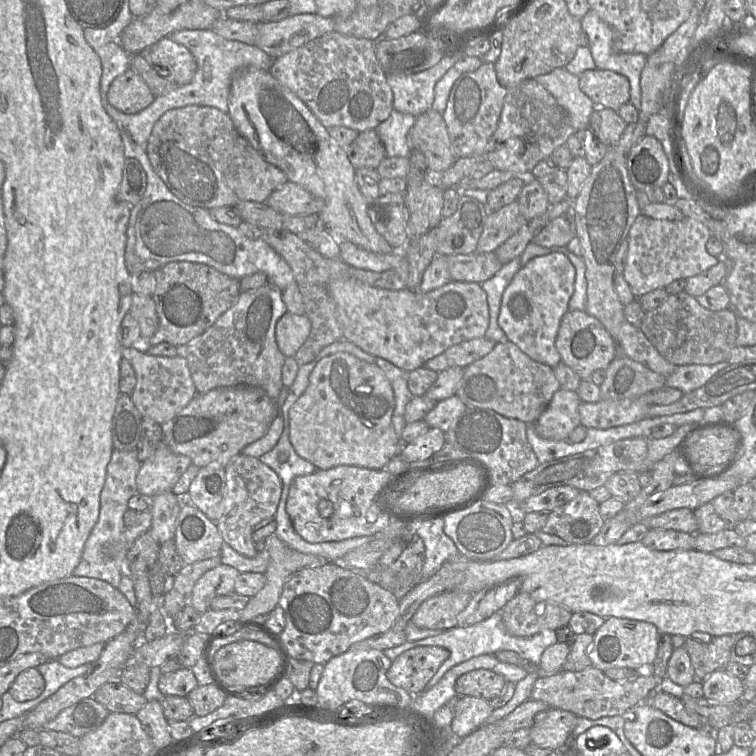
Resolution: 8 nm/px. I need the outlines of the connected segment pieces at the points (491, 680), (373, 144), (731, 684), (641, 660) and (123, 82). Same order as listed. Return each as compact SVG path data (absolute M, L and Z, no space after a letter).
M475 669L460 676L455 685L458 696L473 696L491 700L499 696L506 685L506 679L488 669Z
M373 129L359 133L352 144L344 150L355 169L377 169L386 157L384 145Z
M716 670L702 682L704 697L710 702L721 705L735 705L742 700L745 685L736 676L725 670Z
M608 617L593 634L594 640L589 650L593 667L605 672L611 668L630 668L638 670L654 662L658 649L659 631L649 622L627 618Z
M131 69L116 77L107 93L109 103L125 114L139 113L147 108L155 97L144 80Z

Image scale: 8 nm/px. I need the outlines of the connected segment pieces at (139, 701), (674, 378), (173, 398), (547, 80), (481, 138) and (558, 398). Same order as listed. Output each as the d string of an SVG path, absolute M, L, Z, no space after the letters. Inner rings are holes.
M119 680L99 687L92 696L110 713L136 713L147 703L144 695L140 695L123 685Z
M727 361L713 365L688 364L676 366L675 371L666 377L666 385L681 390L684 394L700 388L716 373L729 365Z
M141 344L122 348L122 355L134 368L136 385L129 396L142 417L163 424L173 418L197 394L186 358L179 355L174 357L153 356L143 351Z
M556 68L548 74L539 75L535 80L543 86L566 111L572 127L577 130L589 127L590 116L594 111L594 103L579 87L579 77L569 73L566 68Z
M484 62L476 71L461 73L454 82L442 116L457 158L483 156L497 129L507 89L497 80L494 64Z
M560 388L535 422L537 434L545 439L566 440L581 424L579 414L581 402L577 392Z

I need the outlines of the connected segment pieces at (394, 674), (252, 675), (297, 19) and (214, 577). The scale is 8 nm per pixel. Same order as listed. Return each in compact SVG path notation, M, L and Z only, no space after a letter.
M418 646L409 649L392 661L392 665L387 671L387 678L393 685L404 689L411 695L419 695L427 690L428 682L449 656L449 650L444 647Z
M244 640L218 648L213 662L223 683L235 689L248 689L272 681L280 669L281 657L273 648Z
M307 13L288 16L276 22L258 24L258 35L255 45L274 59L294 50L309 41L334 31L335 19L323 17L318 13Z
M225 564L207 571L195 583L188 605L200 614L207 611L214 598L234 592L239 574L237 569Z

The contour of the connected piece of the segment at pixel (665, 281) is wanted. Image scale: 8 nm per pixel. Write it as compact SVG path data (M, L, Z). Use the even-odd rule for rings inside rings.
M640 214L628 234L628 252L626 265L623 271L625 280L636 298L658 288L665 288L677 279L688 279L705 272L716 265L717 257L710 255L706 249L706 243L711 237L711 231L700 221L685 217L680 221L660 220Z

